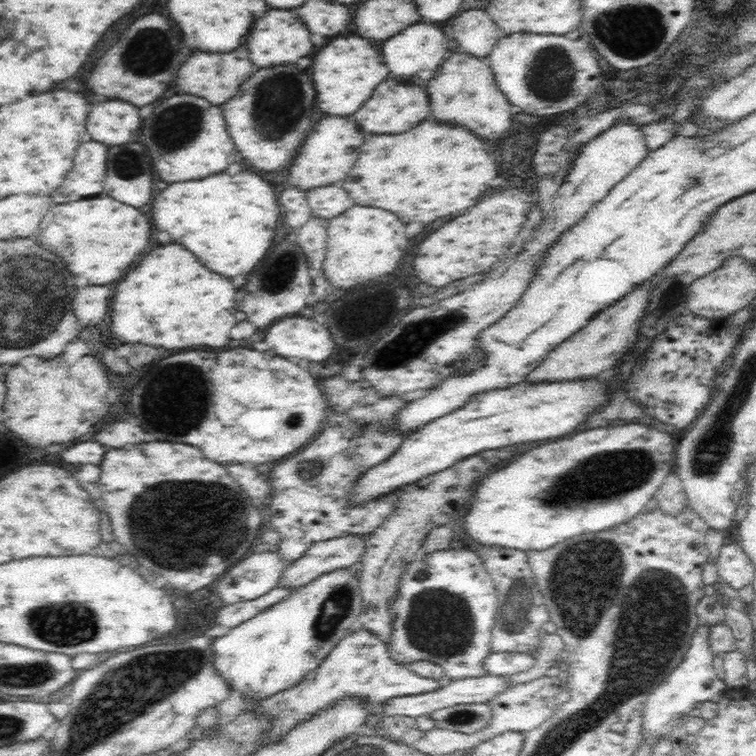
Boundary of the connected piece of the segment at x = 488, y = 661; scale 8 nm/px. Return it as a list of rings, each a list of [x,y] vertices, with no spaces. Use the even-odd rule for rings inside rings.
[[[490,652],[483,662],[483,672],[489,675],[510,677],[529,670],[536,660],[532,654],[521,652]]]

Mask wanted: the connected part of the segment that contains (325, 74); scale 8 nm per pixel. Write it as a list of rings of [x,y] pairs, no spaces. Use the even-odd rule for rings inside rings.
[[[362,36],[334,38],[330,44],[326,44],[316,54],[314,66],[312,66],[318,108],[328,114],[334,114],[334,116],[354,114],[372,96],[374,88],[384,78],[388,78],[388,74],[390,74],[390,70],[382,62],[380,50],[374,46],[372,40],[362,38]]]

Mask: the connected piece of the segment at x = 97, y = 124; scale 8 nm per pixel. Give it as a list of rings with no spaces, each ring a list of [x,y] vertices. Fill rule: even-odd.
[[[108,100],[94,104],[88,116],[88,134],[108,146],[118,146],[130,142],[134,134],[140,132],[140,108],[122,100]]]

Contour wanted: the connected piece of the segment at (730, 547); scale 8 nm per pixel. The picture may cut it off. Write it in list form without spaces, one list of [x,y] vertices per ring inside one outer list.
[[[739,543],[720,544],[714,557],[718,576],[732,588],[742,589],[752,584],[755,568]]]

